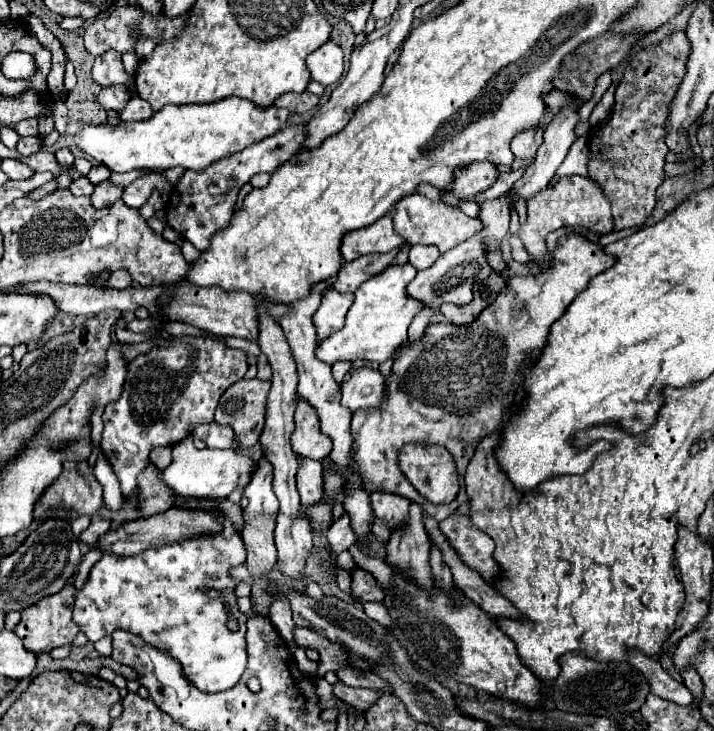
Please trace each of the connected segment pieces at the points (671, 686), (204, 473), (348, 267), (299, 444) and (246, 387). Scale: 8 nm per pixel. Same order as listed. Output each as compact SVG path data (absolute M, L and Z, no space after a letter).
M633 650L629 652L629 660L631 664L643 672L643 676L649 680L649 688L651 688L651 694L663 698L663 700L669 700L669 702L675 702L675 704L681 704L681 706L689 706L693 702L693 694L689 692L689 688L683 684L683 682L677 682L675 678L671 678L657 660L653 658L647 658L643 652L639 650Z
M187 436L181 444L173 446L173 462L163 470L163 480L183 498L225 498L233 488L245 486L255 468L255 462L237 450L197 450L193 446L193 436Z
M393 250L389 254L369 254L369 256L357 258L353 262L345 262L341 272L333 280L333 290L355 292L365 280L379 274L387 264L391 264L397 252L399 250Z
M307 400L297 402L291 446L295 454L311 458L311 460L319 460L319 462L325 460L331 452L333 442L329 440L329 436L321 434L317 412L313 412L313 406Z
M243 378L229 386L217 404L215 422L233 428L235 442L241 450L247 450L259 442L259 434L265 424L269 388L269 382Z

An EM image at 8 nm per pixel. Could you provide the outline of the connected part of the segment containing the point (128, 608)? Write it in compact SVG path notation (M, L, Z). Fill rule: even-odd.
M227 518L219 536L149 548L137 556L103 556L95 562L83 588L77 592L73 620L91 642L113 634L117 628L133 632L147 644L179 660L187 680L201 692L229 690L241 680L247 666L247 616L237 608L233 596L237 582L229 576L229 568L243 560L243 540ZM207 588L217 590L219 598L203 594ZM229 614L239 624L237 632L227 628Z

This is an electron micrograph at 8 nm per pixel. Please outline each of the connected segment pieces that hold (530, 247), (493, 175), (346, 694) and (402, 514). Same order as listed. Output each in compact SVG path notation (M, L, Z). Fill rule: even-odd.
M565 176L557 182L555 188L543 188L537 196L533 196L527 204L527 222L521 224L519 230L519 238L525 244L525 250L529 252L529 256L535 260L537 266L541 266L543 270L547 268L547 234L557 230L557 228L587 228L593 234L605 236L613 232L613 216L611 216L611 206L609 200L601 194L601 188L585 176ZM539 200L539 202L537 202ZM597 200L603 200L603 206Z
M475 162L457 172L457 180L453 186L453 194L459 200L469 200L481 192L485 192L489 186L493 186L493 180L497 180L499 170L493 168L489 162Z
M343 682L333 684L333 694L339 700L343 700L347 706L355 708L357 712L367 712L379 698L377 690L371 690L371 688L351 688L351 686L345 686Z
M373 492L371 504L373 504L375 516L381 520L387 520L391 530L405 526L409 522L411 500L405 500L403 496L395 496L395 494L387 494L387 492Z

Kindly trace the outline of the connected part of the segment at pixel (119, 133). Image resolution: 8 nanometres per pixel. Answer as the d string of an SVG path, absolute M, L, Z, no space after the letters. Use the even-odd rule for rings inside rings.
M229 96L221 102L211 102L211 104L195 104L195 106L171 106L169 104L169 106L161 108L159 112L155 112L149 120L143 120L143 122L121 122L119 126L109 126L109 124L85 126L77 134L75 144L79 148L83 148L87 156L105 164L113 172L129 172L135 168L169 170L175 166L181 166L185 170L203 172L205 168L209 168L209 164L223 160L225 156L237 154L237 152L245 150L249 144L261 142L267 136L273 136L277 130L281 130L287 124L289 116L291 116L291 112L287 108L277 108L277 106L261 108L261 106L255 106L251 100Z

